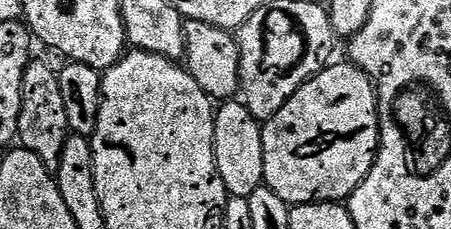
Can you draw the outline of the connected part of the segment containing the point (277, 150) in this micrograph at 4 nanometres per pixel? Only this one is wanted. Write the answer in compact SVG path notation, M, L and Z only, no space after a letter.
M351 63L336 64L310 78L260 130L264 185L289 207L315 201L347 202L374 167L380 151L380 102L372 78Z

